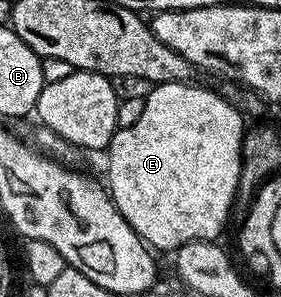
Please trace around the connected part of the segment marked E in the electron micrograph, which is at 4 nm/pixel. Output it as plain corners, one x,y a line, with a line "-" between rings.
191,81
154,84
143,100
141,117
133,125
119,127
105,152
105,187
115,208
148,248
156,252
174,253
193,241
218,240
223,226
229,223
231,205
239,187
245,116
230,98
222,99
217,92
193,84

